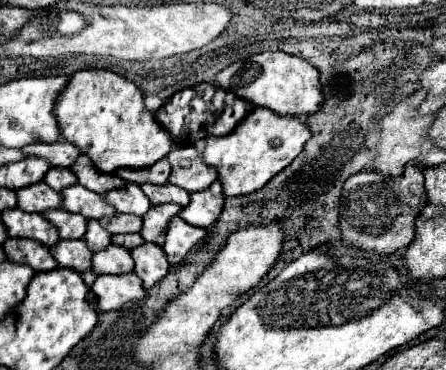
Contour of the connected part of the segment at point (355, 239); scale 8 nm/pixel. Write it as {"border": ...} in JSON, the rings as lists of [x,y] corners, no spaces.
{"border":[[[406,166],[404,174],[398,178],[384,178],[378,172],[358,172],[352,178],[348,178],[342,188],[338,222],[342,242],[348,248],[374,252],[378,256],[390,256],[392,252],[410,244],[410,238],[414,238],[414,218],[424,206],[426,192],[422,168]]]}

